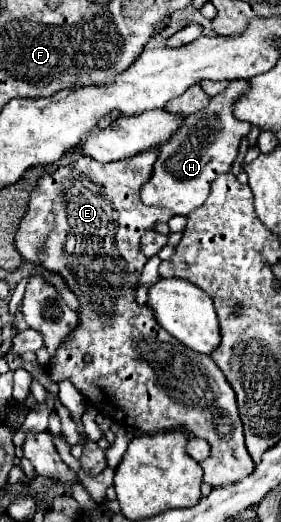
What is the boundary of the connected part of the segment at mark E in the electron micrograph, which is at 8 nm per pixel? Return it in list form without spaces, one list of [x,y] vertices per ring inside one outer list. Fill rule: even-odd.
[[[144,151],[144,155],[136,155],[136,159],[100,163],[84,155],[72,165],[58,167],[54,173],[44,175],[32,189],[28,211],[16,233],[16,247],[24,261],[40,263],[46,269],[60,273],[80,301],[80,325],[72,331],[70,341],[58,347],[56,357],[50,361],[50,379],[56,383],[70,379],[86,401],[96,405],[100,413],[108,407],[106,413],[114,421],[134,427],[140,433],[184,429],[206,439],[212,447],[212,455],[200,465],[204,469],[204,483],[216,487],[238,481],[254,471],[254,461],[244,443],[234,391],[224,379],[224,373],[216,367],[216,363],[212,363],[210,355],[200,355],[162,331],[152,311],[138,307],[136,295],[128,295],[128,291],[136,289],[146,263],[146,257],[140,253],[140,237],[144,231],[154,229],[156,221],[166,223],[172,217],[170,211],[148,207],[140,201],[140,187],[148,181],[156,157],[158,151]],[[84,355],[90,355],[92,361],[86,363]]]

